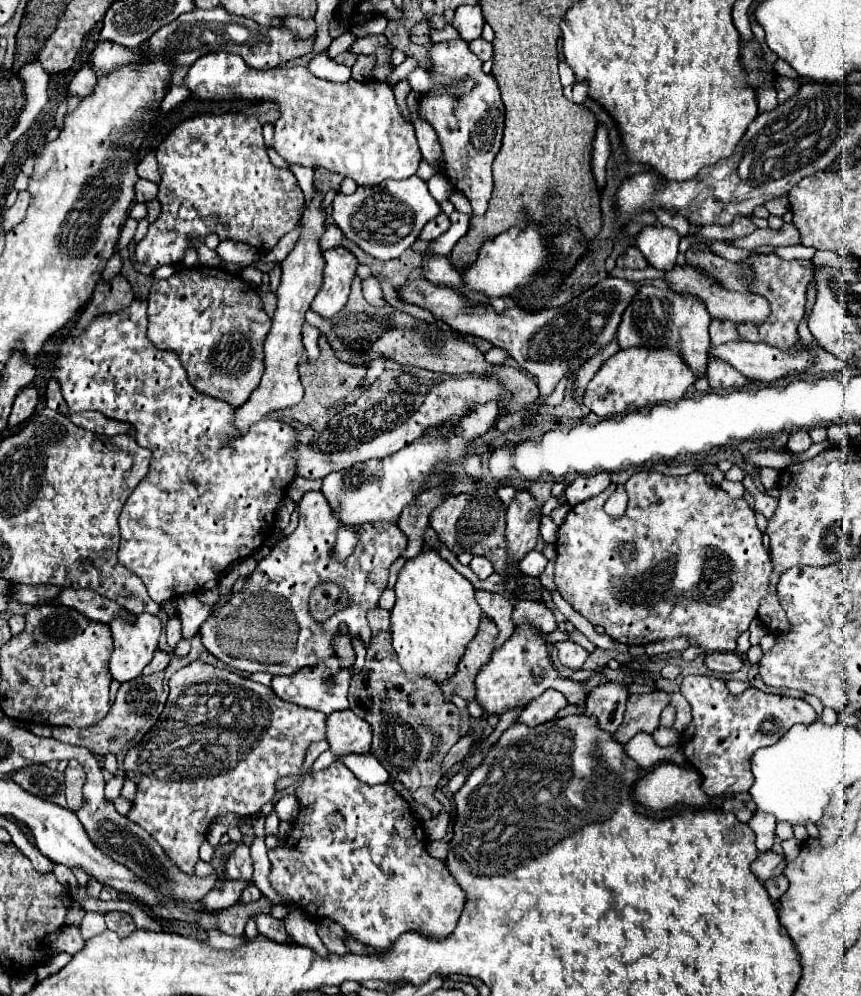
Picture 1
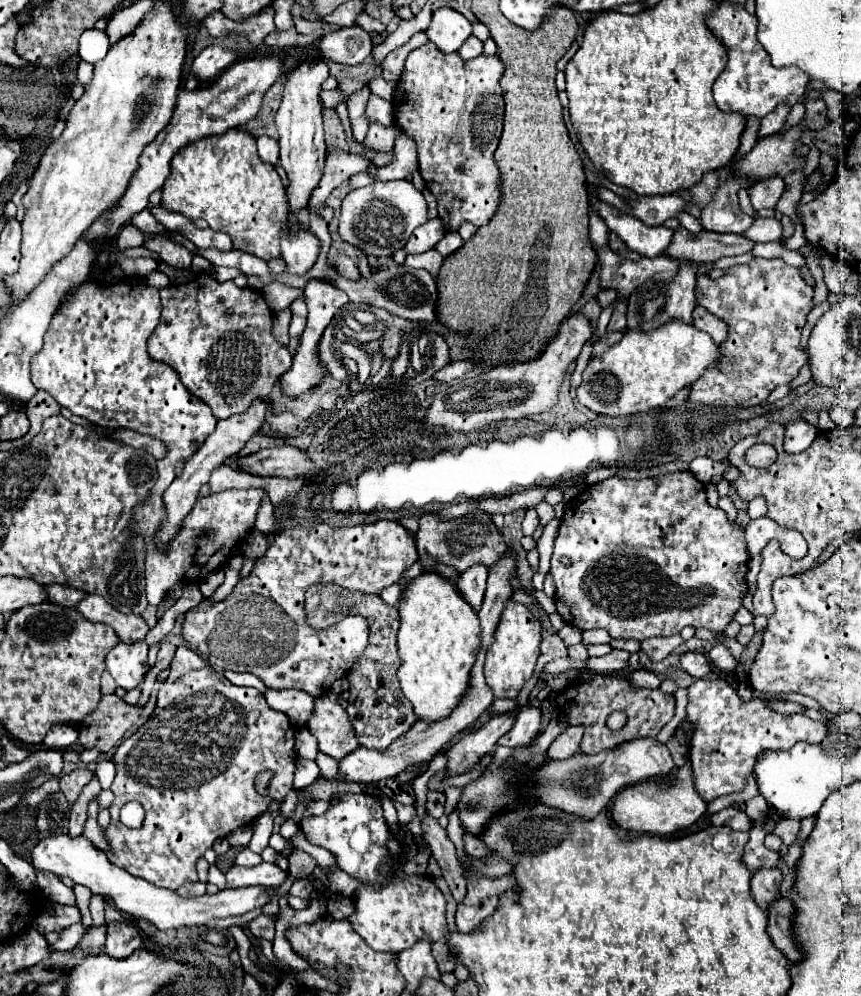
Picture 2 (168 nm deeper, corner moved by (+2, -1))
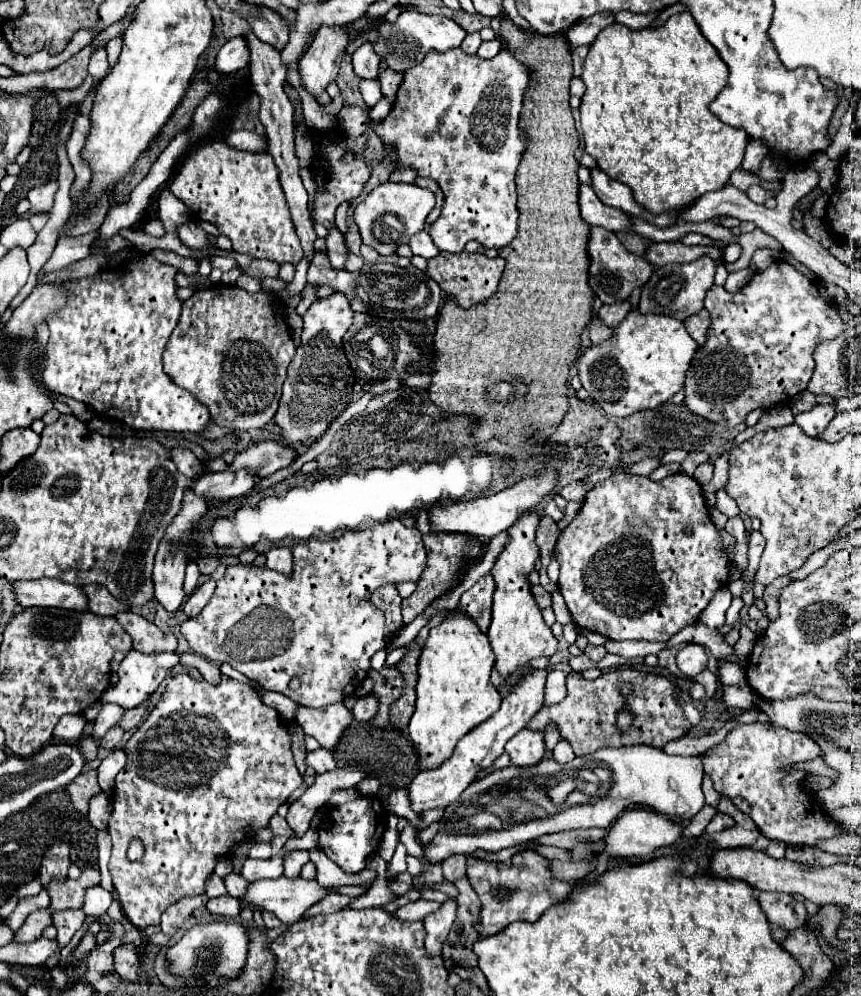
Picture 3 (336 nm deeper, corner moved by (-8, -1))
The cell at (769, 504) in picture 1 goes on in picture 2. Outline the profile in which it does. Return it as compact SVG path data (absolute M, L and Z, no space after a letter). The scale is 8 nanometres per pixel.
M760 516L750 520L750 524L746 526L746 540L748 540L748 552L750 554L758 554L768 540L776 538L782 532L782 528L778 528L778 524L774 520L770 520L768 516Z

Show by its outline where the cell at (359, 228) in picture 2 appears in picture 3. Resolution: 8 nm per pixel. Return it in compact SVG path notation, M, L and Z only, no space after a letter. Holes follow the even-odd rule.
M384 182L378 188L374 188L364 202L360 202L354 210L354 220L360 228L362 242L372 246L378 254L396 254L398 246L406 244L412 234L424 230L424 222L428 212L434 208L434 194L426 188L420 188L416 184L394 184ZM384 214L398 216L398 218L380 218Z

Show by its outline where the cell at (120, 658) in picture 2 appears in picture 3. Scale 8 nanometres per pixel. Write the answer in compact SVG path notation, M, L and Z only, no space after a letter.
M130 650L118 668L118 684L114 690L106 690L102 700L114 702L124 710L132 710L146 702L150 694L154 694L166 674L180 664L178 654L156 654L144 656L142 652Z

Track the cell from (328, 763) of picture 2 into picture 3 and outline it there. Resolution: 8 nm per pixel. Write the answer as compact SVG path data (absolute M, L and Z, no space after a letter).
M318 748L314 752L306 752L306 766L314 768L316 774L332 772L336 768L336 762L332 760L332 752L326 748Z

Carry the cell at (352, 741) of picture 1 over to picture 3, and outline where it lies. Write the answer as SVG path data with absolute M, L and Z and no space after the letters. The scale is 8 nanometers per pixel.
M342 702L332 704L328 708L306 708L298 704L294 720L302 726L302 730L308 736L316 738L320 746L332 750L340 734L344 734L346 724L352 722L352 714L346 710Z

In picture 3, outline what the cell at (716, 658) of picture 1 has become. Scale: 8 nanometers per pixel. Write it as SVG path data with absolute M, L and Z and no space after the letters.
M688 644L688 646L684 646L678 652L678 656L676 656L676 664L678 664L680 672L684 676L688 676L688 678L694 678L698 672L702 672L706 662L708 662L706 650L700 644Z

